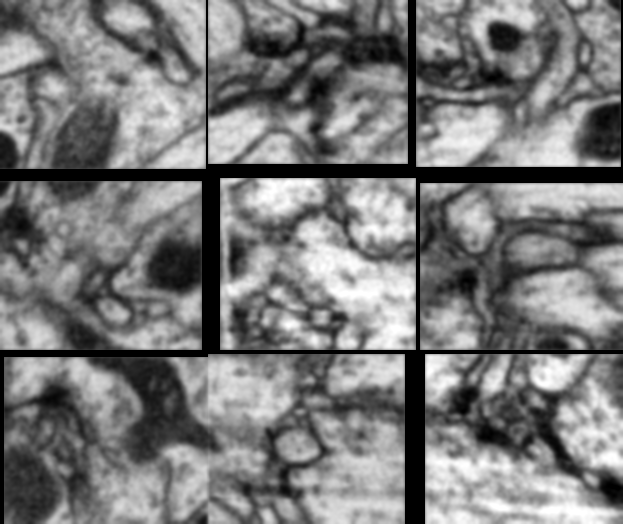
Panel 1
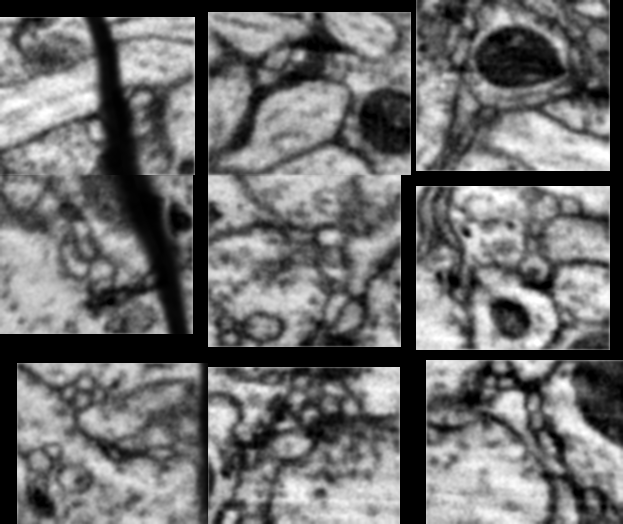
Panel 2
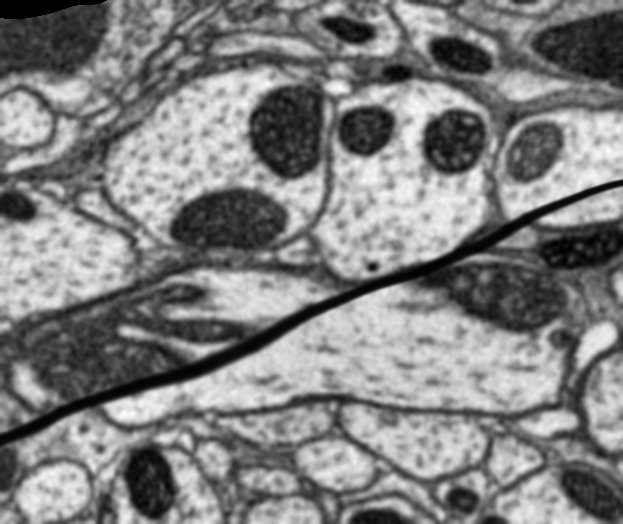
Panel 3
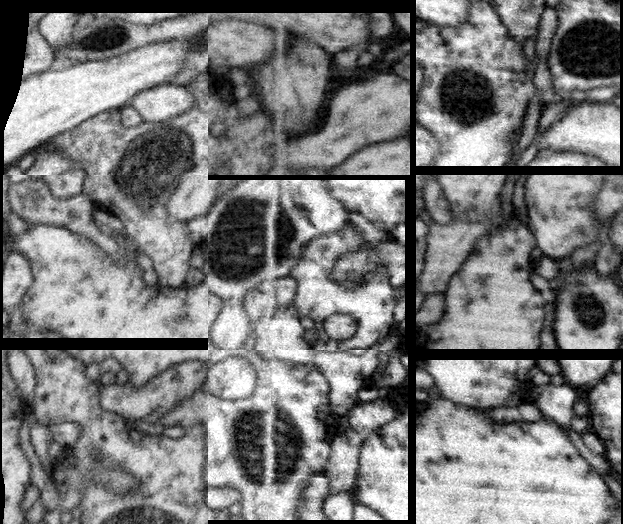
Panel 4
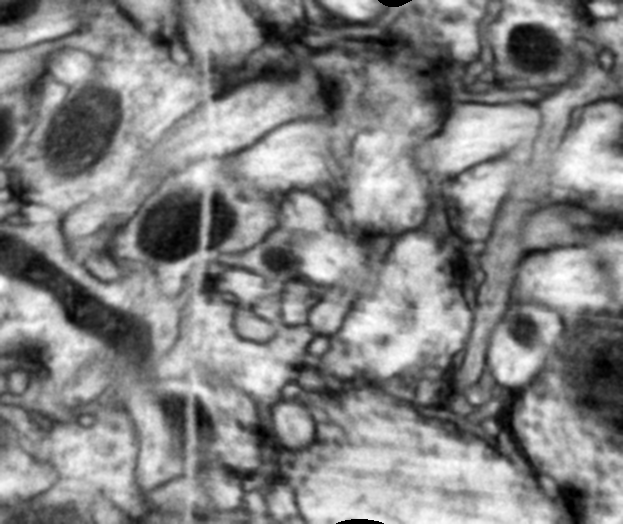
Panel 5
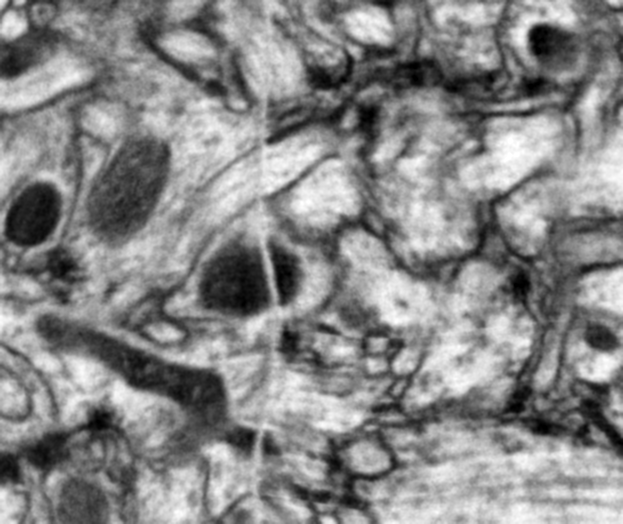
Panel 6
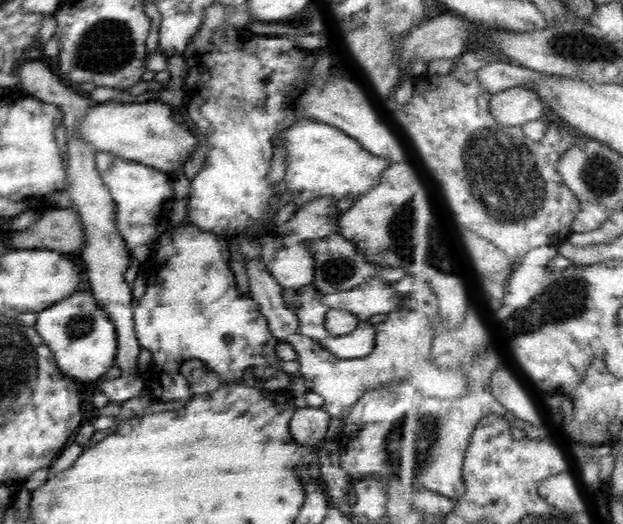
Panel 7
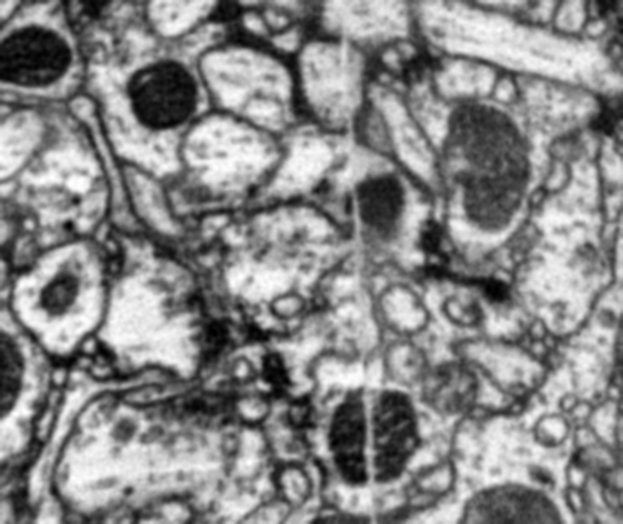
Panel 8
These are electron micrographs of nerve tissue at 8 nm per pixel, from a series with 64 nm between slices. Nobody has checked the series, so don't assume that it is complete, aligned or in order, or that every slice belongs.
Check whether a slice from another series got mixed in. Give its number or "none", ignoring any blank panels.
3

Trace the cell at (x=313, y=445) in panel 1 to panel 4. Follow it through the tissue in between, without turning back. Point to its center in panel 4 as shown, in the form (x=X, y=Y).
(x=370, y=417)

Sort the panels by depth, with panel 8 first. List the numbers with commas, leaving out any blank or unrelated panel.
8, 2, 4, 7, 5, 6, 1

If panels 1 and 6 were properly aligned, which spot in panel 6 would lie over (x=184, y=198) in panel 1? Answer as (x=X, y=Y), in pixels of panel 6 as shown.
(x=238, y=209)

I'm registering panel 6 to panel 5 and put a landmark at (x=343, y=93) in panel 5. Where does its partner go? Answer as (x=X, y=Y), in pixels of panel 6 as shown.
(x=381, y=120)

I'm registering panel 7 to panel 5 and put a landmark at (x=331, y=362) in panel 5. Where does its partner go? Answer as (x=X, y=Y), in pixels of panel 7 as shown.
(x=275, y=366)

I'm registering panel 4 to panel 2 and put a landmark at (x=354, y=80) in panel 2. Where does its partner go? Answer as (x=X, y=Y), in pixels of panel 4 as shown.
(x=431, y=53)

